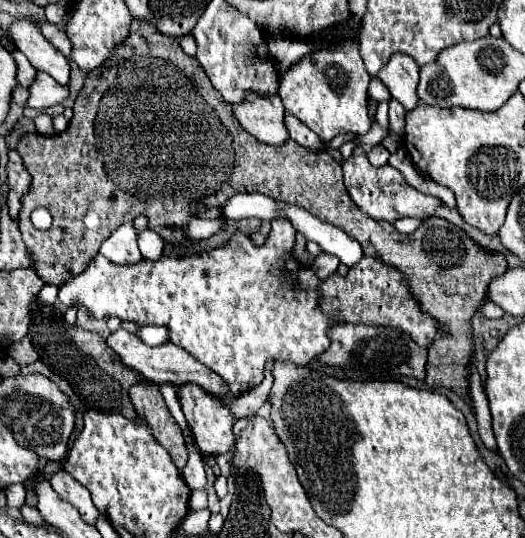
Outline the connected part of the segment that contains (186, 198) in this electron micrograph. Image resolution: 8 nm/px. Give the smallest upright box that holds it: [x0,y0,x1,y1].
[16,19,508,397]

